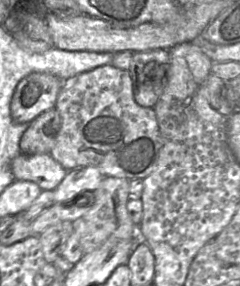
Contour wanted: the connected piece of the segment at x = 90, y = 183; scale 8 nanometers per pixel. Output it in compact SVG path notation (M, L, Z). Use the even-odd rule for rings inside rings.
M93 166L75 168L53 190L53 203L71 203L84 191L95 191L104 176Z

